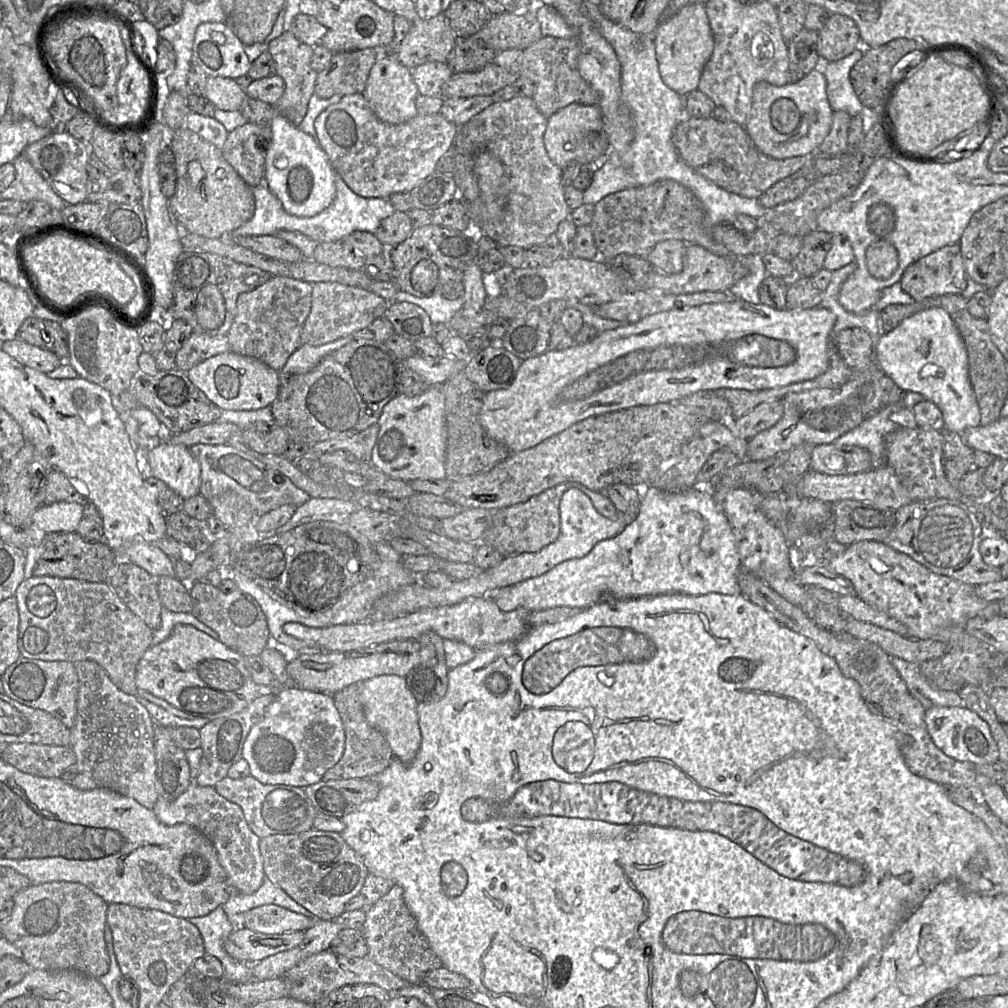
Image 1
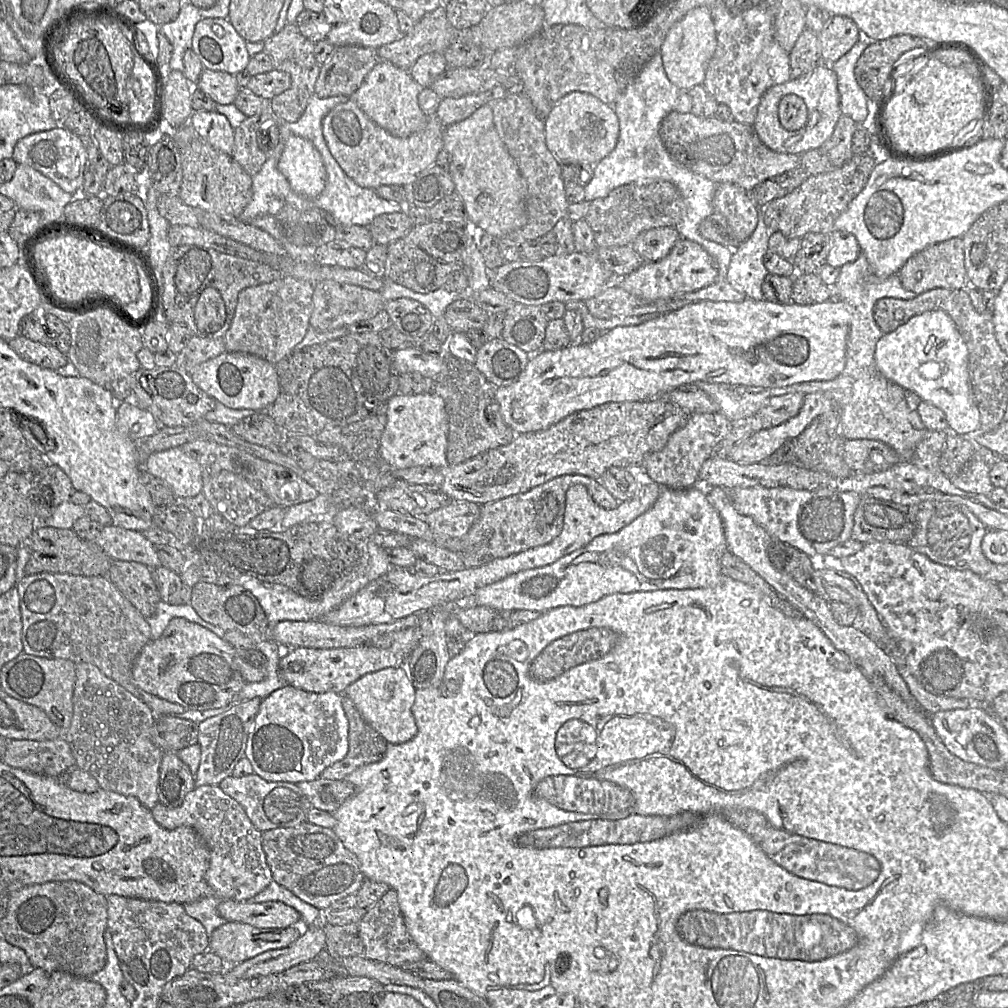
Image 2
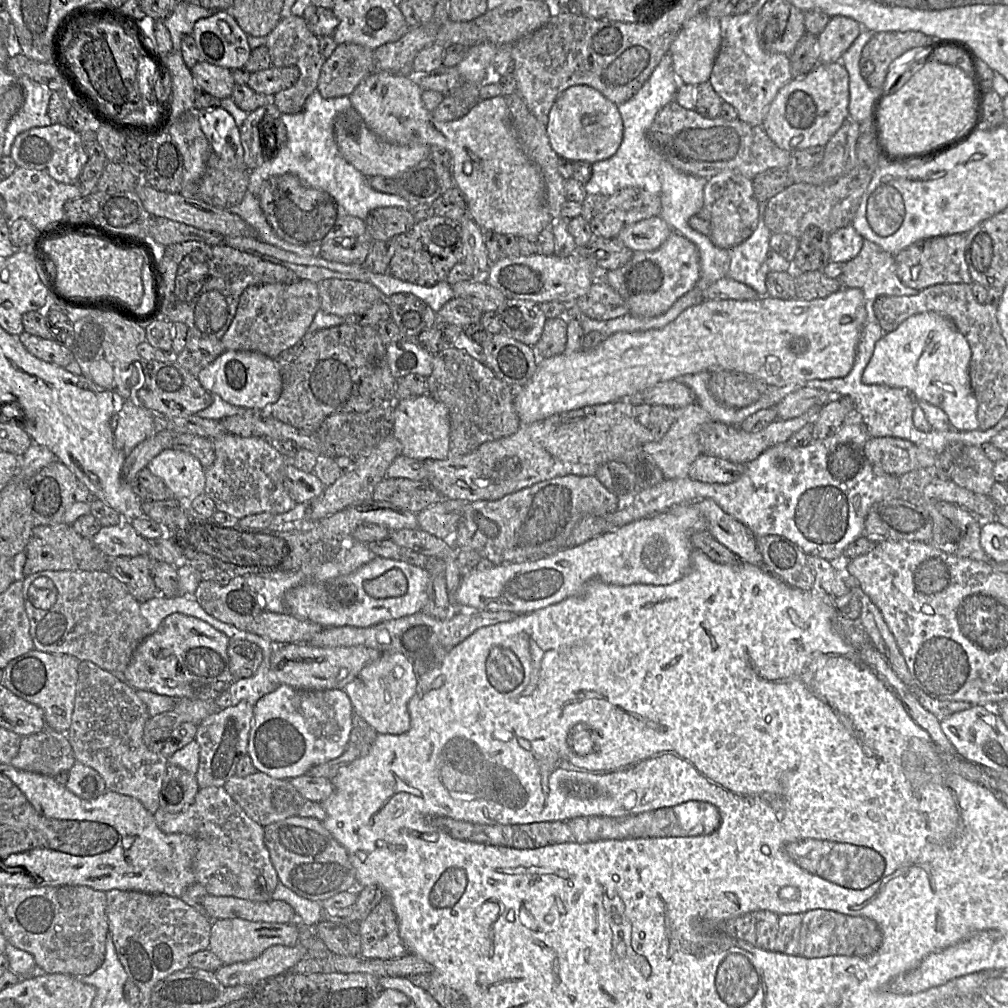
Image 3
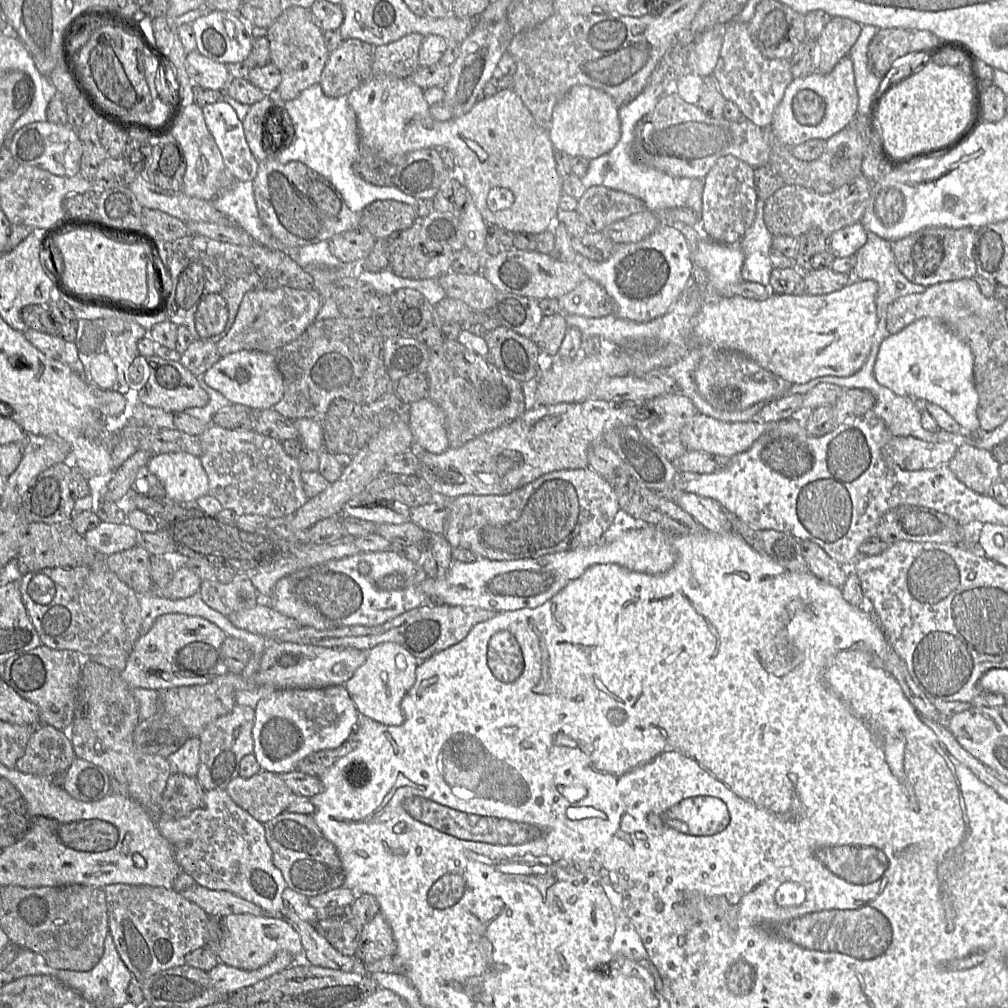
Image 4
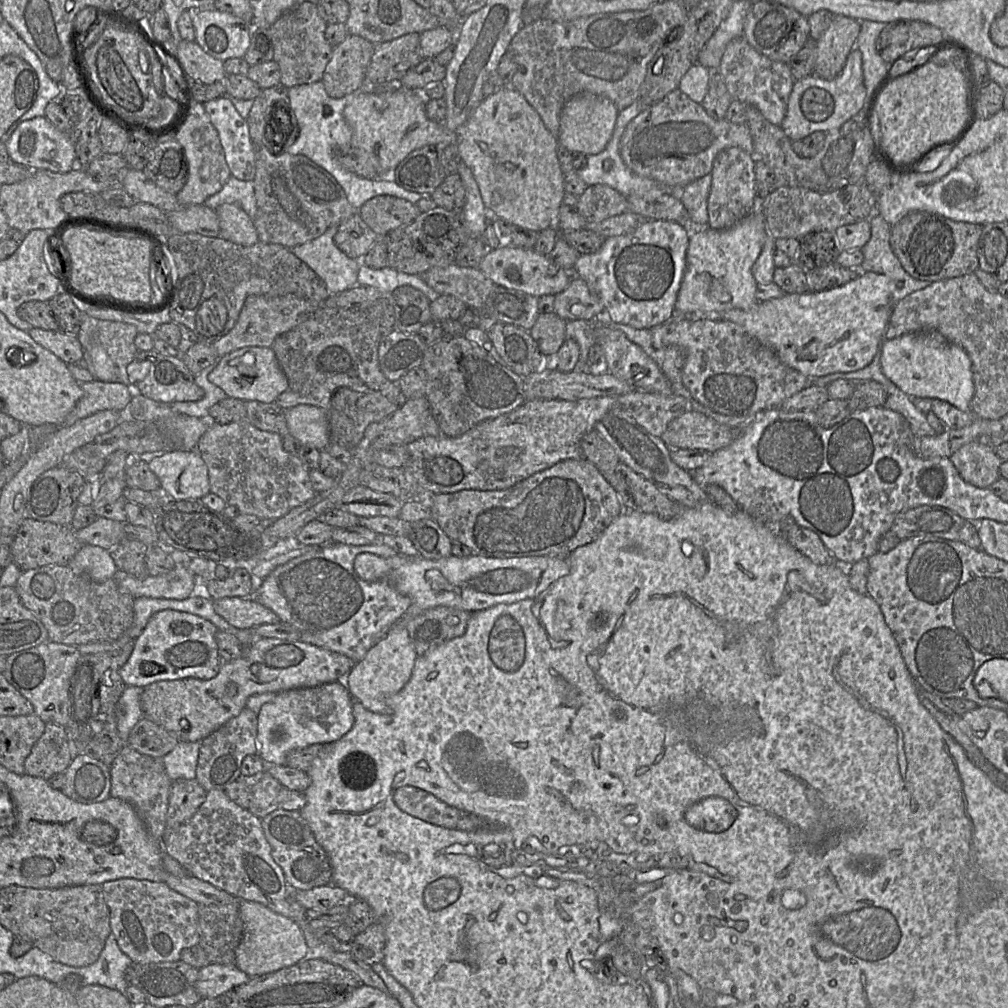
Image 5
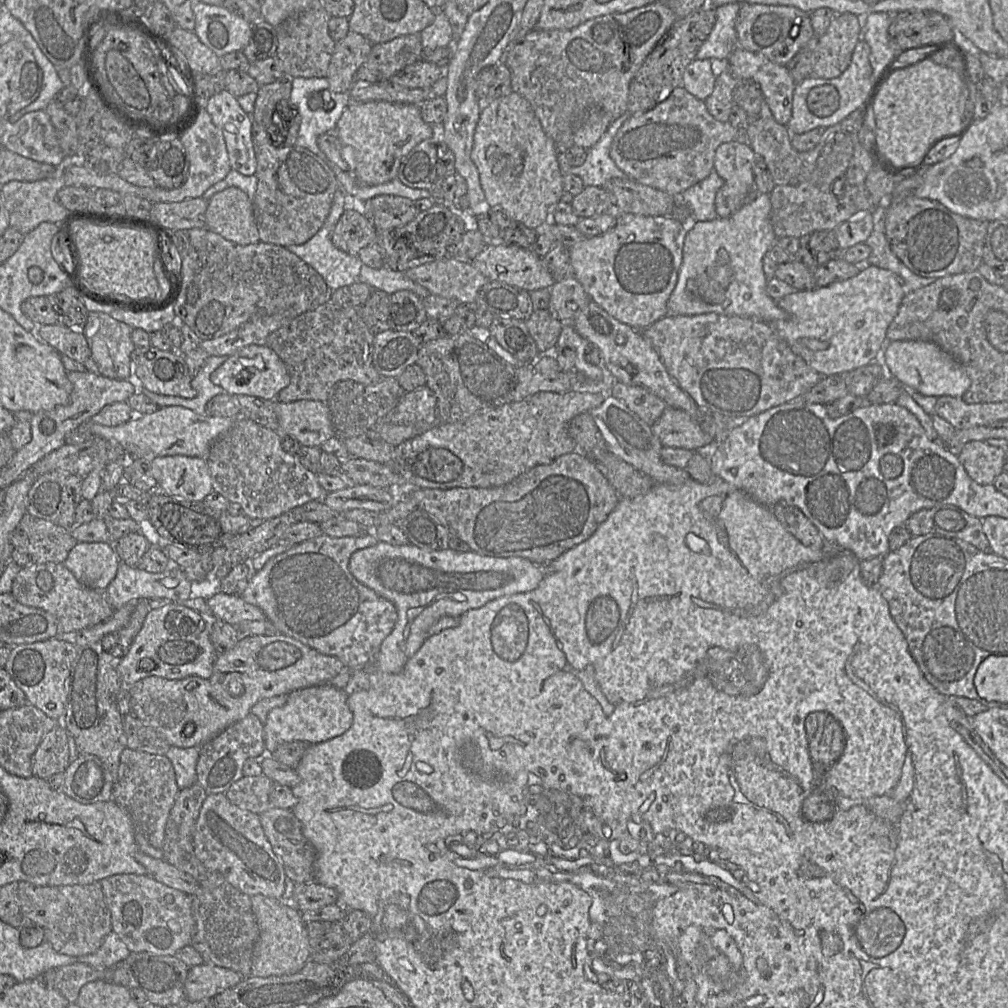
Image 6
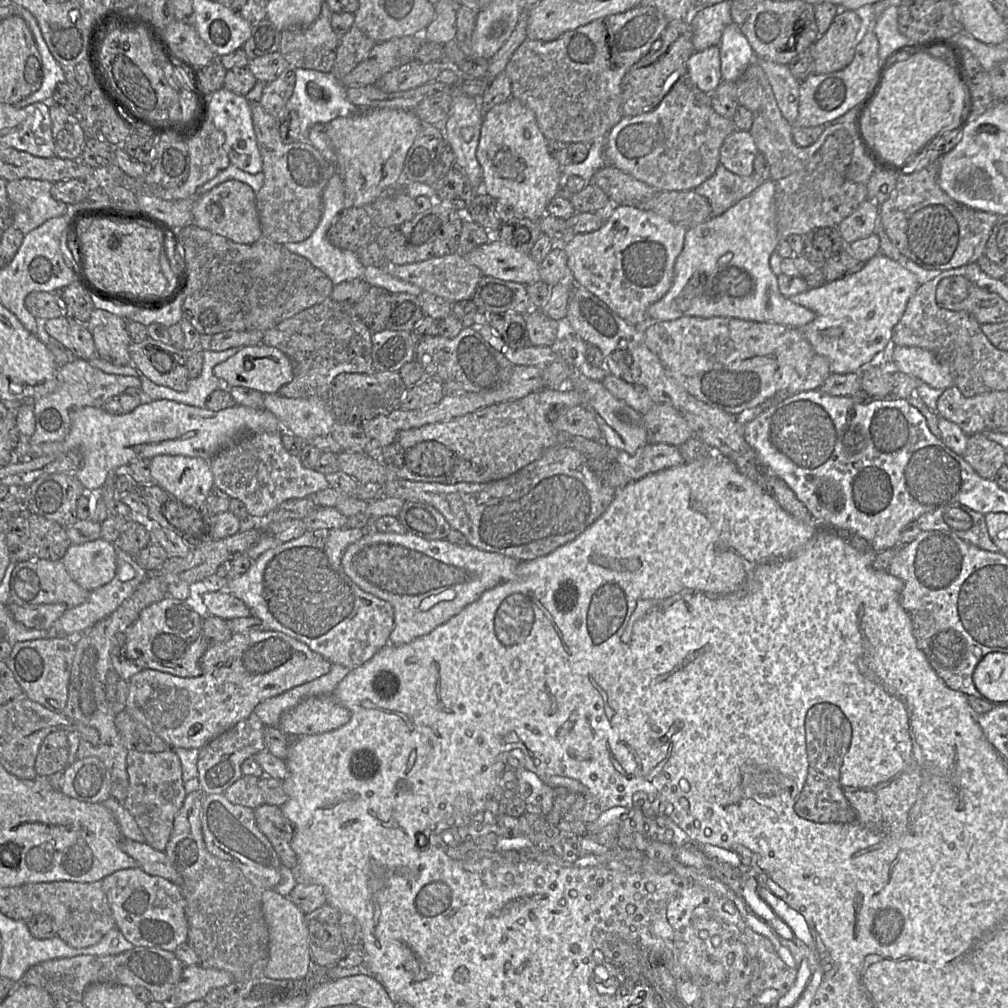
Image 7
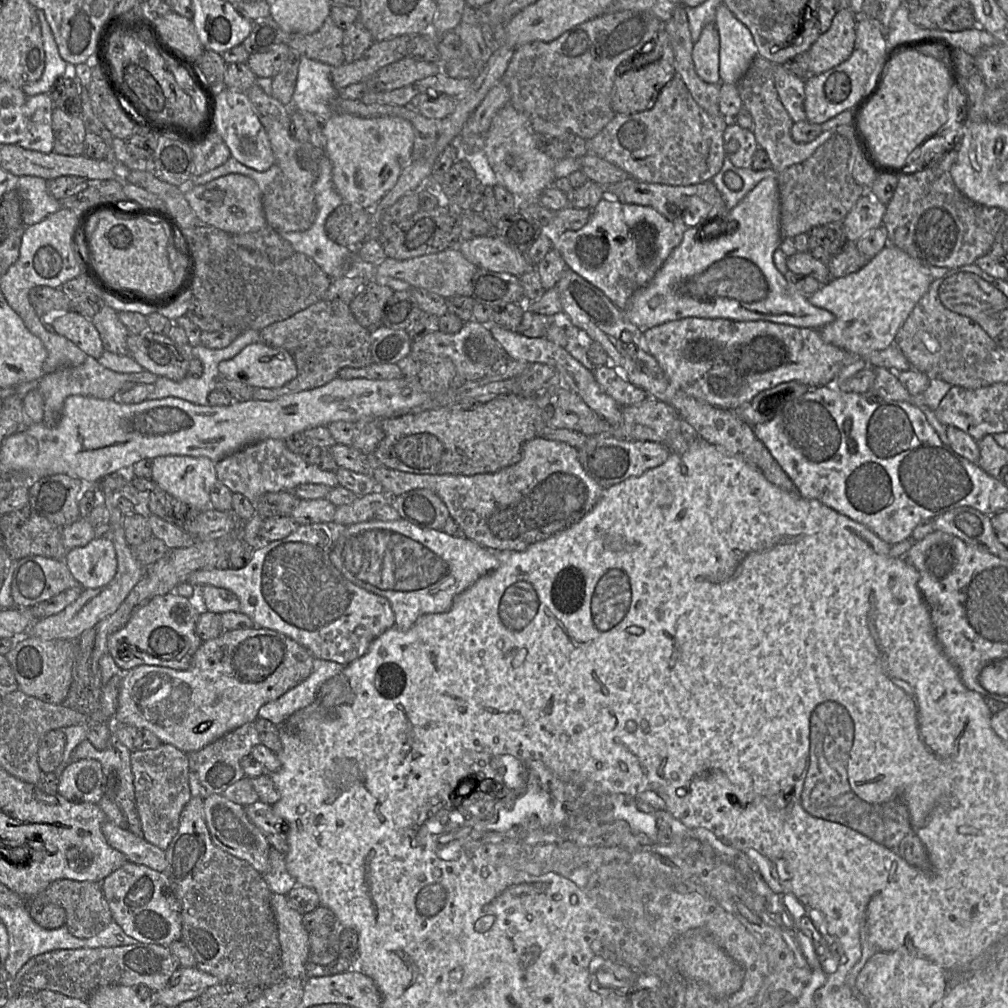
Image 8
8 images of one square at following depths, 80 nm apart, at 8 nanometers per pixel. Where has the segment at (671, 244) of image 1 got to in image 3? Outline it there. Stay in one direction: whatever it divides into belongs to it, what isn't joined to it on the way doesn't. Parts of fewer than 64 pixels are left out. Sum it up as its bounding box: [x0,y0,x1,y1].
[616,216,673,251]

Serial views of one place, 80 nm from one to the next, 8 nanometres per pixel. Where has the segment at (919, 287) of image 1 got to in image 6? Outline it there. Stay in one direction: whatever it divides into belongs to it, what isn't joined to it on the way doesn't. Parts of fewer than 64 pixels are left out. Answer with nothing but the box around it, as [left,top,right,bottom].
[886,196,990,278]

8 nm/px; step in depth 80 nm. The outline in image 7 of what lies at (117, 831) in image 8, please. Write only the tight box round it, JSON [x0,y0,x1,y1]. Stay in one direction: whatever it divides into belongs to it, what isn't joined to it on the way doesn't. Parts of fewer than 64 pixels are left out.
[121,837,180,886]

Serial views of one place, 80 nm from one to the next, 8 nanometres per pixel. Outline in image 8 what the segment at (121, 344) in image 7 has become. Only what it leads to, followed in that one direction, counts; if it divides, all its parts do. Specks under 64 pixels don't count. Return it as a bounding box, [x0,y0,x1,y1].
[91,305,129,355]

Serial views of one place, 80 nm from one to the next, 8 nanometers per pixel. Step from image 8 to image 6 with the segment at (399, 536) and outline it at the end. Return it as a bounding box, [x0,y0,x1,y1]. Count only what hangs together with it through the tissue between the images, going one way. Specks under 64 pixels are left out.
[349,541,546,690]

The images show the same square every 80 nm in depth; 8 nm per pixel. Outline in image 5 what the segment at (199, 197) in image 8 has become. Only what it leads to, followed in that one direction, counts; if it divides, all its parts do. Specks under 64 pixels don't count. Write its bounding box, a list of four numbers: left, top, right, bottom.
[215,203,259,246]

